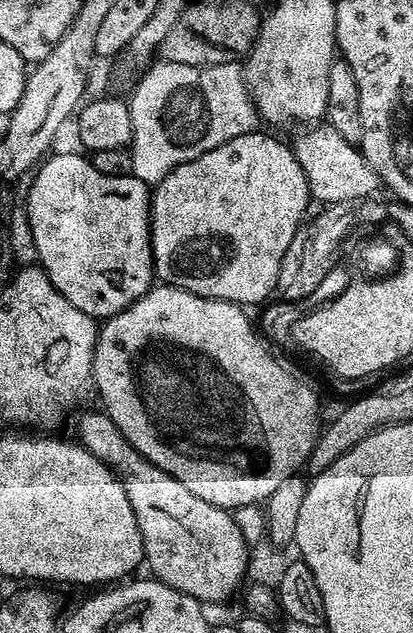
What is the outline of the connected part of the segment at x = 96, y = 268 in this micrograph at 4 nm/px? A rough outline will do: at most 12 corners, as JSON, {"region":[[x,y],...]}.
{"region":[[82,154],[25,198],[37,263],[106,321],[156,278],[153,195]]}

